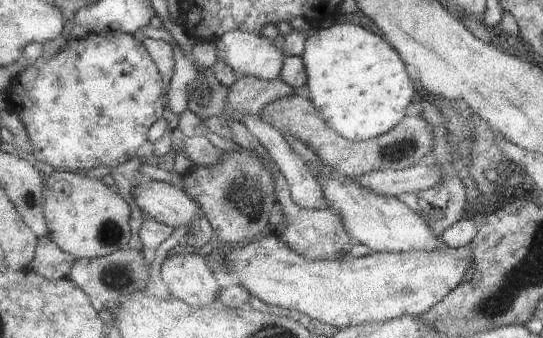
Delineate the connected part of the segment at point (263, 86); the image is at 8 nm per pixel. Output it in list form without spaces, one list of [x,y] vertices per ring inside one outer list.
[[[245,75],[239,76],[230,91],[226,111],[223,114],[228,121],[242,122],[246,111],[262,115],[270,103],[302,93],[298,88],[288,85],[283,78],[269,81]]]

